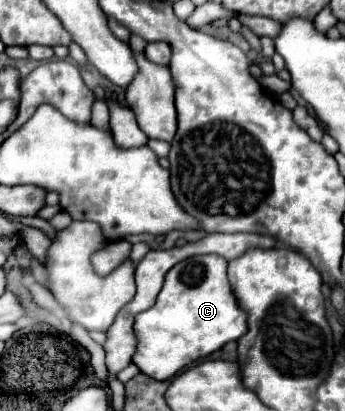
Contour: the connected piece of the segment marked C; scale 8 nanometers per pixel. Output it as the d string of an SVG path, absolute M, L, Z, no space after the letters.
M218 254L194 256L194 264L180 262L168 270L156 304L134 322L138 338L132 364L156 380L176 376L184 366L220 350L226 342L246 334L246 314L236 306L236 298L226 278L228 262Z

